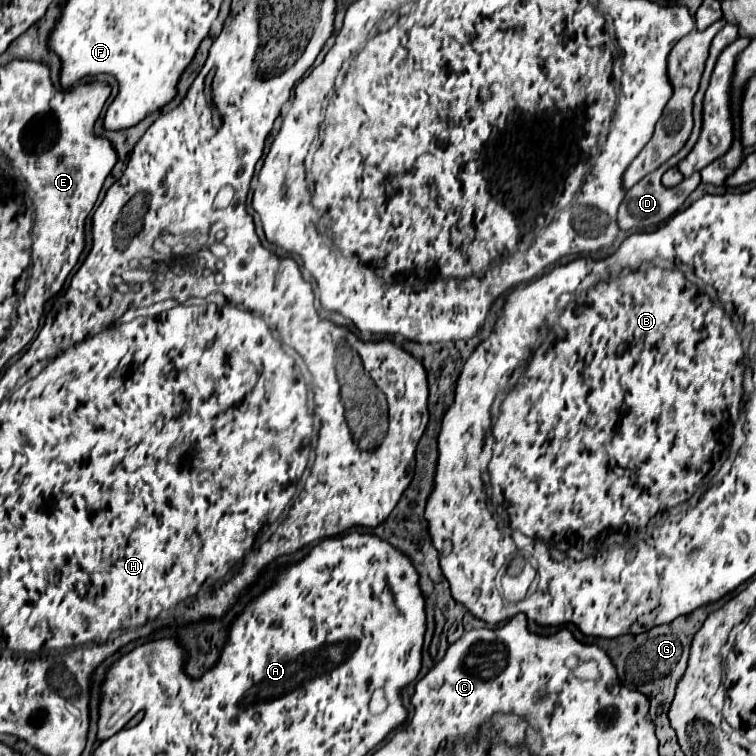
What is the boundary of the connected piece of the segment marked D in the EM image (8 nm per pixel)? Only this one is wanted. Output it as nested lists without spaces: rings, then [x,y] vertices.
[[[653,172],[645,176],[641,182],[637,182],[631,190],[627,190],[627,200],[619,206],[619,226],[621,230],[633,230],[633,228],[655,228],[663,222],[667,222],[689,198],[689,194],[699,186],[701,176],[691,176],[685,178],[679,186],[675,188],[663,188],[661,184],[661,172]]]

